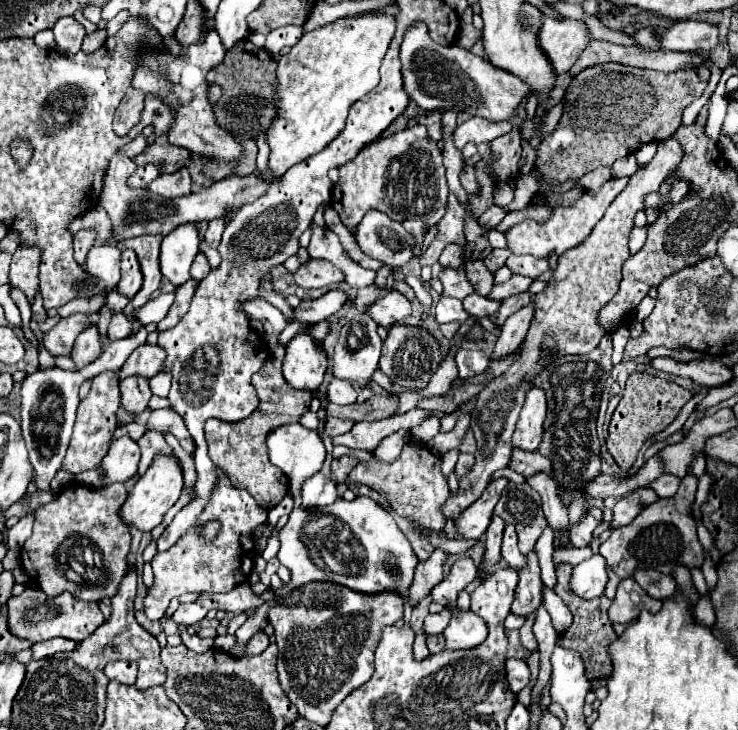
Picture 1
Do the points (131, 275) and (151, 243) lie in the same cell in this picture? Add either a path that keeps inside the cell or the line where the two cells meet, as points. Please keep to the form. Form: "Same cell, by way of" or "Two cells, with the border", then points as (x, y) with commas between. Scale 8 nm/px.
Two cells, with the border (121, 248), (133, 249), (136, 252), (143, 273), (142, 288), (140, 289), (140, 292), (131, 300)

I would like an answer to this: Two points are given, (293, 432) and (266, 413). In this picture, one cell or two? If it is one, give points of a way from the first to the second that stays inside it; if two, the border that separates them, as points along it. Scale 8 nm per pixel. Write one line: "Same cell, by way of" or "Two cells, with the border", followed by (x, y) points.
Two cells, with the border (289, 490), (288, 476), (279, 467), (271, 464), (268, 459), (266, 437), (272, 429), (280, 425), (298, 422)

